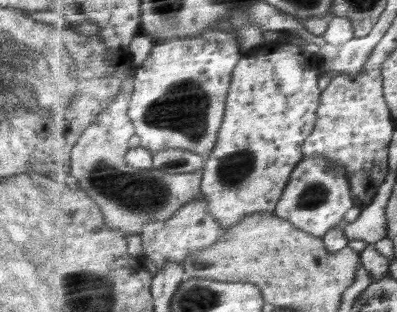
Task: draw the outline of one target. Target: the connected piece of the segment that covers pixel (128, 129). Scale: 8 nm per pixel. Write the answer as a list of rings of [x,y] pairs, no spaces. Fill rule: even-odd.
[[[134,71],[132,75],[124,80],[121,92],[116,99],[116,103],[112,103],[112,107],[108,107],[106,111],[94,120],[94,123],[88,127],[83,133],[79,144],[74,149],[74,171],[72,177],[74,183],[82,189],[86,189],[86,193],[92,197],[96,197],[96,201],[102,207],[102,213],[107,217],[107,224],[115,230],[123,232],[142,234],[143,227],[152,220],[160,220],[167,222],[175,213],[185,207],[187,203],[198,199],[203,191],[203,180],[205,169],[200,169],[194,174],[179,174],[173,177],[163,176],[155,173],[154,170],[144,168],[134,168],[127,164],[127,153],[130,148],[130,139],[137,134],[135,122],[131,116],[132,101],[136,89],[136,77]]]

